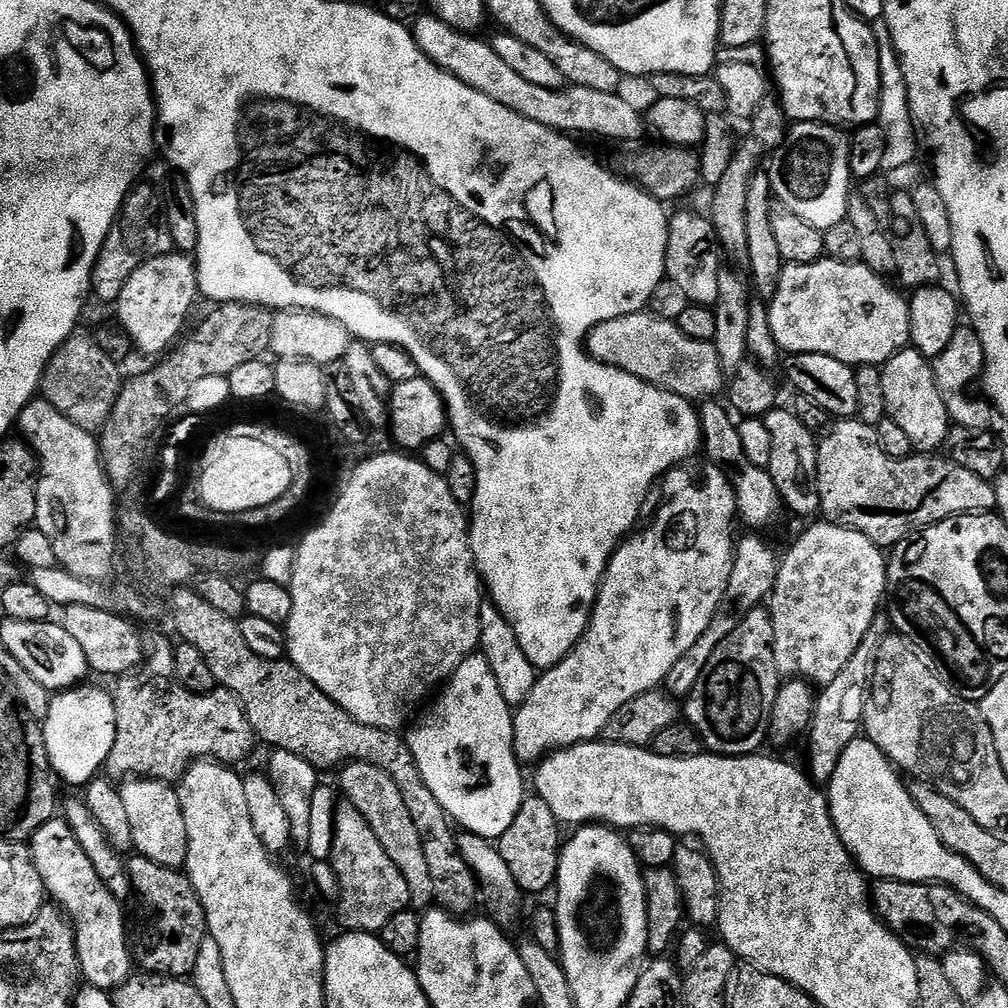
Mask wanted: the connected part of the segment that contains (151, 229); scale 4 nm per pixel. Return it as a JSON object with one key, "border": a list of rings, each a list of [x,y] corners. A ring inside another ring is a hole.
{"border":[[[133,187],[124,199],[120,213],[116,215],[110,234],[106,234],[106,242],[102,242],[102,250],[92,271],[91,295],[97,301],[114,302],[122,294],[122,286],[130,282],[130,274],[134,274],[138,266],[142,266],[150,258],[165,256],[170,251],[173,251],[172,239],[168,224],[164,221],[162,200],[157,189],[155,192],[152,188]]]}

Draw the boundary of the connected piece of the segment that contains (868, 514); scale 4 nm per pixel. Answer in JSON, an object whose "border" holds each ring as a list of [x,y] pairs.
{"border":[[[858,418],[837,419],[823,436],[816,445],[819,515],[827,523],[866,534],[866,538],[876,544],[891,546],[921,528],[928,528],[951,516],[978,516],[991,513],[995,509],[996,499],[991,480],[978,478],[978,474],[973,474],[971,470],[962,470],[962,466],[947,458],[935,460],[937,457],[932,454],[913,454],[901,460],[890,458],[882,450],[875,427],[863,424]]]}

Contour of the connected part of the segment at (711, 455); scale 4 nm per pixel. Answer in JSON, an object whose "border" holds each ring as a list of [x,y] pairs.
{"border":[[[709,398],[699,405],[700,438],[702,452],[707,463],[715,468],[722,468],[728,474],[728,480],[732,483],[734,498],[736,499],[736,515],[739,523],[745,524],[748,530],[764,530],[768,528],[782,513],[782,501],[778,494],[778,486],[774,486],[774,478],[770,478],[768,469],[759,468],[746,458],[742,447],[742,437],[736,429],[737,421],[733,413],[716,398]]]}

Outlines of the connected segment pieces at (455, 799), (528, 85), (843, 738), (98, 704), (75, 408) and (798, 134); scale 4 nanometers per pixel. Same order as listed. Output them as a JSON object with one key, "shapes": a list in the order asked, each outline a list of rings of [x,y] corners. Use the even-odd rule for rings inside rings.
{"shapes":[[[[479,654],[466,658],[427,708],[428,713],[421,715],[406,732],[426,786],[430,786],[434,798],[442,802],[449,817],[463,831],[499,841],[510,822],[514,822],[526,789],[520,773],[522,765],[514,750],[514,708],[502,698],[490,662]]],[[[422,14],[411,25],[411,29],[422,54],[426,54],[430,62],[454,74],[454,78],[478,90],[478,94],[494,98],[494,102],[506,106],[506,110],[514,110],[514,114],[522,114],[530,122],[555,128],[561,134],[597,136],[600,140],[636,140],[643,134],[644,128],[646,132],[646,120],[642,112],[630,101],[623,100],[623,95],[575,86],[534,86],[534,82],[526,82],[526,78],[506,66],[487,39],[479,40],[479,35],[460,32],[435,14]]],[[[878,614],[872,619],[872,625],[862,638],[858,650],[854,650],[854,658],[842,666],[838,678],[834,682],[823,685],[816,697],[816,709],[812,715],[812,724],[806,733],[808,740],[808,768],[807,775],[813,784],[827,786],[832,783],[834,770],[838,770],[838,762],[850,746],[862,732],[861,721],[864,719],[864,706],[870,695],[870,677],[872,666],[876,659],[878,646],[883,642],[885,636],[889,635],[890,621],[887,615]]],[[[77,686],[57,691],[49,699],[48,713],[42,722],[44,745],[53,773],[68,784],[88,783],[97,779],[96,772],[108,763],[108,755],[116,737],[116,711],[111,695],[100,688]]],[[[73,334],[69,340],[50,358],[40,380],[40,392],[43,399],[66,414],[74,426],[82,426],[82,430],[96,434],[103,428],[114,410],[114,402],[122,387],[121,365],[106,354],[91,335]]],[[[793,123],[784,143],[768,157],[766,171],[773,197],[785,204],[802,222],[826,229],[838,226],[848,214],[848,197],[854,177],[848,169],[848,150],[841,129],[830,124]]]]}

